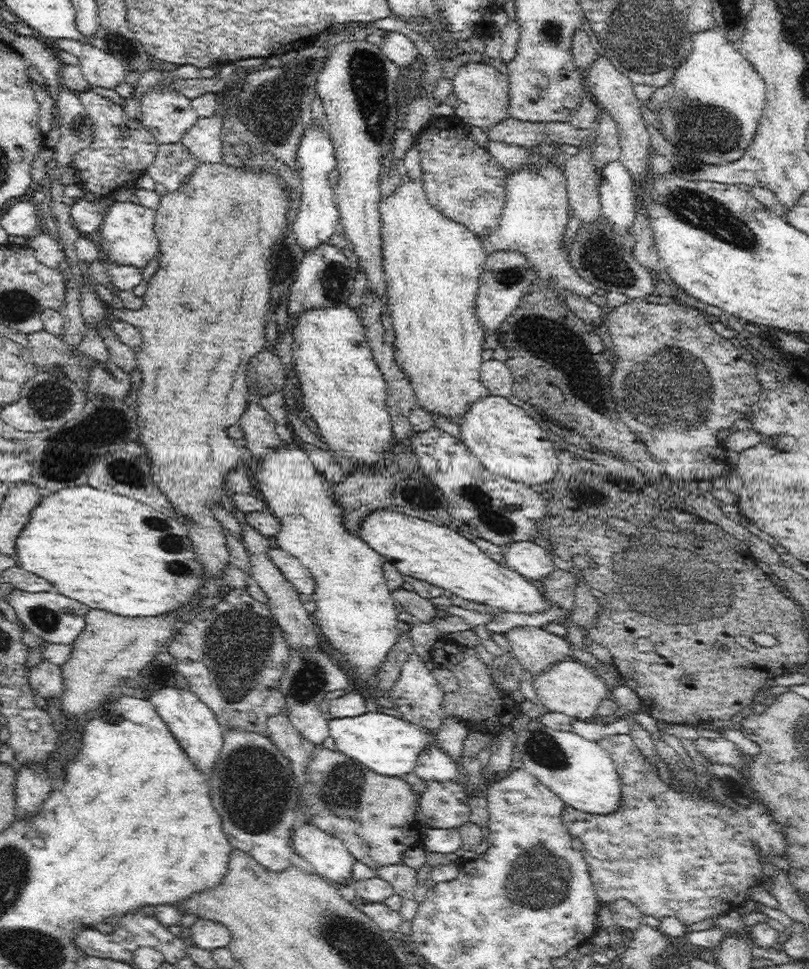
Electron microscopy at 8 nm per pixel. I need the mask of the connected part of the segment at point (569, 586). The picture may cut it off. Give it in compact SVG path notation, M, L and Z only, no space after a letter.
M555 567L552 574L542 578L541 583L552 603L555 602L571 612L575 602L576 581L570 570L564 571Z

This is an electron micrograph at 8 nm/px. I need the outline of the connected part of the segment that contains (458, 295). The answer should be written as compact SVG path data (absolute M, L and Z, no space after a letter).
M405 176L402 178L401 186L394 195L386 198L381 198L379 208L381 211L381 253L383 256L383 265L386 279L386 305L390 311L393 329L396 332L396 342L393 342L394 356L396 356L396 364L402 368L406 376L410 379L410 385L416 393L416 399L420 407L430 415L435 416L436 419L446 419L453 424L462 425L465 421L465 415L470 411L472 404L479 399L489 396L489 391L484 387L481 381L481 366L482 352L484 352L484 337L486 330L481 323L480 317L477 315L477 296L479 288L479 278L485 267L487 259L486 250L482 247L479 236L470 232L462 224L450 220L441 212L438 212L430 203L424 193L423 181L416 182Z

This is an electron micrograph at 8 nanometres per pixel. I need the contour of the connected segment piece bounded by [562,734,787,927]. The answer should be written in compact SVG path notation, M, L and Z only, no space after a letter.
M613 734L607 737L602 737L598 740L601 747L610 755L614 766L617 768L618 776L622 781L622 800L621 806L612 815L590 814L573 806L566 805L562 812L562 823L569 828L569 831L576 838L579 838L584 843L582 854L589 864L589 872L591 881L593 882L594 891L599 897L599 902L602 906L607 906L612 903L617 903L619 899L628 900L634 904L642 915L652 916L659 921L662 918L674 917L678 918L686 927L691 926L692 923L700 922L701 920L718 917L722 914L738 910L748 900L748 888L752 886L760 886L761 884L761 865L759 864L760 856L781 856L783 849L787 847L784 842L783 832L778 832L779 824L772 818L771 814L761 806L761 804L749 804L744 801L742 797L736 796L736 793L729 792L729 787L723 784L724 794L726 795L725 804L716 800L709 800L703 797L698 791L684 786L669 787L658 776L657 769L654 764L645 762L645 756L640 752L629 734Z

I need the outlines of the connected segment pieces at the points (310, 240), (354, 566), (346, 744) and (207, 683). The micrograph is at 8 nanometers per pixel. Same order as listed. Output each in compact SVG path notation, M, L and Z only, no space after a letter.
M315 122L304 132L304 138L300 140L300 146L296 150L296 161L302 167L303 196L299 212L293 220L291 231L295 235L295 241L304 252L313 252L328 244L330 236L335 234L336 224L339 223L339 210L335 202L335 190L328 182L328 174L337 168L337 160L334 154L334 145L323 126L317 126Z
M295 438L285 445L281 451L266 457L264 463L253 464L251 468L258 492L262 492L266 510L281 521L281 530L276 536L277 545L310 569L315 580L313 596L316 602L316 620L322 634L343 655L348 666L352 664L356 668L360 680L364 680L368 686L376 686L380 683L380 671L384 667L386 655L401 633L397 623L399 613L391 590L387 587L383 561L378 552L360 540L359 533L352 535L343 527L342 507L331 498L334 484L330 484L316 471L316 467L308 459L310 455L306 455L300 441Z
M366 711L352 718L333 718L329 720L329 736L338 751L366 764L371 771L391 777L413 772L420 756L436 743L436 736L429 729L379 711Z
M230 589L214 608L198 614L194 622L188 622L163 648L174 656L176 669L188 681L188 690L212 709L223 731L240 730L268 736L269 719L286 710L281 677L290 662L291 648L269 603L258 602L247 589Z

